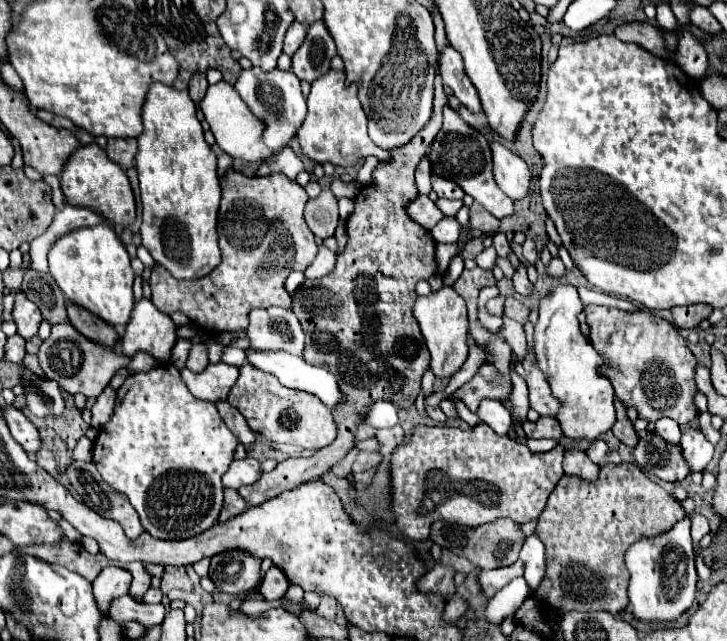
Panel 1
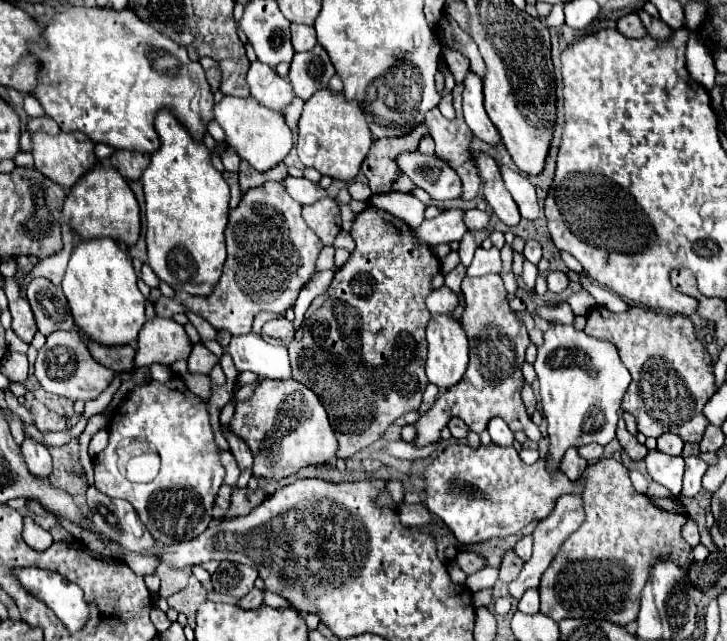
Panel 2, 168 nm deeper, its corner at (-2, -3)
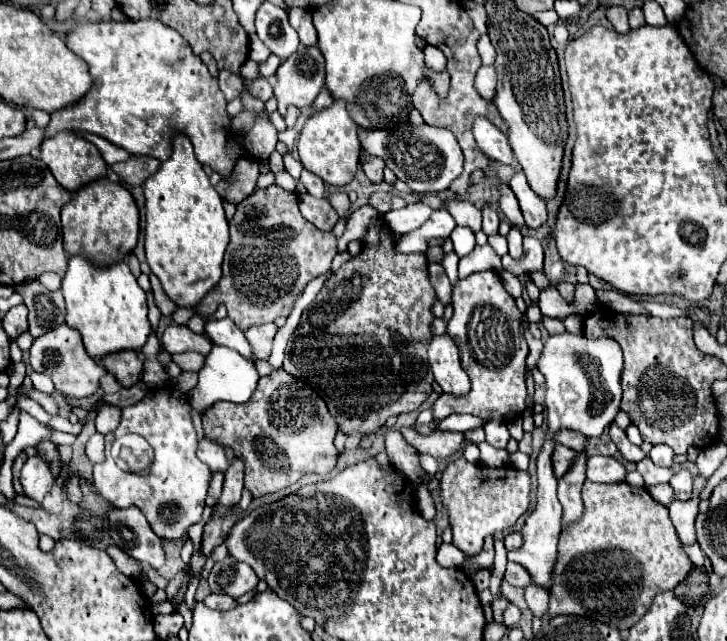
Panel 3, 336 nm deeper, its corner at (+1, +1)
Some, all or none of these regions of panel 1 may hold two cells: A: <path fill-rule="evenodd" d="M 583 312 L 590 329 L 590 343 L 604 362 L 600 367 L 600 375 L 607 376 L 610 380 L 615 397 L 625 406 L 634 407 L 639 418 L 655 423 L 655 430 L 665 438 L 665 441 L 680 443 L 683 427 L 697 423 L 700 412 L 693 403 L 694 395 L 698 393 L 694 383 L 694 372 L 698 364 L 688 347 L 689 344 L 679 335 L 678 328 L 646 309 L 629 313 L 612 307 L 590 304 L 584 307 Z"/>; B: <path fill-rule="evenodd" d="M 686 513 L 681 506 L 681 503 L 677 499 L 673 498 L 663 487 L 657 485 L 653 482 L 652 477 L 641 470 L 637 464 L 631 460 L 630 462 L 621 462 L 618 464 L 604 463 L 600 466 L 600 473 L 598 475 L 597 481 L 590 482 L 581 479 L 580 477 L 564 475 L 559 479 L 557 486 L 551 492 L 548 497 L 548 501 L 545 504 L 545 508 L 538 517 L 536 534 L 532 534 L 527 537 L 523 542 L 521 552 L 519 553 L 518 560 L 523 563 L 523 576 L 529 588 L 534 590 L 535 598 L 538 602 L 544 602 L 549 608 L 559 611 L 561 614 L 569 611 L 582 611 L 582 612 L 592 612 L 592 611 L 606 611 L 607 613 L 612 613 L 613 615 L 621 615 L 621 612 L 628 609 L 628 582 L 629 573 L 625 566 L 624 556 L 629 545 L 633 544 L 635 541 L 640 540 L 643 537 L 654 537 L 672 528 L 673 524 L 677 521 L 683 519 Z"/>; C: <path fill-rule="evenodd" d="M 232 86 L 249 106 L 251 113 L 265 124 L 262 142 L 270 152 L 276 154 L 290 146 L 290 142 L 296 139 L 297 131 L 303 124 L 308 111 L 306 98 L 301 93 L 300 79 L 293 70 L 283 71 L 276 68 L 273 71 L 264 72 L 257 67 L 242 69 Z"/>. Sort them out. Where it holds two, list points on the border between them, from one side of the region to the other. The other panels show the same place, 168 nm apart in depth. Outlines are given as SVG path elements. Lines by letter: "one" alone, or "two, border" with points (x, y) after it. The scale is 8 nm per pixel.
A: two, border (654, 422), (662, 416), (668, 416), (682, 427)
B: two, border (536, 533), (545, 549), (545, 572), (536, 590)
C: one

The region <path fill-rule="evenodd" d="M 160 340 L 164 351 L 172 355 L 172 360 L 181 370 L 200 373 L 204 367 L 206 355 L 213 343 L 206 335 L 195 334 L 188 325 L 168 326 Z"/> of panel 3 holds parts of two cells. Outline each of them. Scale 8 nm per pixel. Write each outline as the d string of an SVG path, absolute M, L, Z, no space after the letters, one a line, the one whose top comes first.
M188 325L168 326L160 340L163 350L171 355L182 354L182 352L199 352L200 355L207 355L213 346L206 335L195 334Z
M182 352L182 354L172 355L172 360L180 366L181 370L200 373L204 367L206 355L200 355L199 352Z

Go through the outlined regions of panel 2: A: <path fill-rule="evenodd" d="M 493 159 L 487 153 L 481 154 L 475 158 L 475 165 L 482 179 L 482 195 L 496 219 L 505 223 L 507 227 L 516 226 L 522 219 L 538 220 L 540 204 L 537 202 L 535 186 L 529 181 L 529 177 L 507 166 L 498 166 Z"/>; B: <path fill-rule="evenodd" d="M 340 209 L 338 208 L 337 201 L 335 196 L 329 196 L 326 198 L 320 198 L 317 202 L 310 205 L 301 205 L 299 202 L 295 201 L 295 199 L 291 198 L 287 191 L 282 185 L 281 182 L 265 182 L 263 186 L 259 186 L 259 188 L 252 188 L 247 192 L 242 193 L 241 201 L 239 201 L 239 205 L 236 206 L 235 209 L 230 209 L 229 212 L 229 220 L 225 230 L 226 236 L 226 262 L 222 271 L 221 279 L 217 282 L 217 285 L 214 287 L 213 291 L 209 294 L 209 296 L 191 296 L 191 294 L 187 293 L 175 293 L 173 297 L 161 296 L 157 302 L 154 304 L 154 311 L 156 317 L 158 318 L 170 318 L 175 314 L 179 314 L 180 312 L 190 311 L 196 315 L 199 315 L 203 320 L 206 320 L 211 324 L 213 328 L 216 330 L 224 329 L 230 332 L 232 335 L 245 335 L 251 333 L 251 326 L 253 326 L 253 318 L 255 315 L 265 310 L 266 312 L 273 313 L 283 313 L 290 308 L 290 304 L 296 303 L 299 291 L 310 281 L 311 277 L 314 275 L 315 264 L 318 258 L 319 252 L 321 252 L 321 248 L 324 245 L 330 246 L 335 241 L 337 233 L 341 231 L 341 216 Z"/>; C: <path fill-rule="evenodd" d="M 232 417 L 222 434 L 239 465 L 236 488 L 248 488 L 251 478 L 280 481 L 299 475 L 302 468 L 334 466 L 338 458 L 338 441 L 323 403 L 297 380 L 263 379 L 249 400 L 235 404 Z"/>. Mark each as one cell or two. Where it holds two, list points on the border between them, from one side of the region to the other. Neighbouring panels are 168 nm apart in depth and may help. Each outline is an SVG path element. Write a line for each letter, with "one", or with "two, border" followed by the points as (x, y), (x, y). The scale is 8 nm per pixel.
A: two, border (500, 166), (499, 170), (504, 185), (522, 218)
B: two, border (302, 205), (301, 214), (304, 221), (324, 244)
C: two, border (228, 427), (252, 453), (252, 477)

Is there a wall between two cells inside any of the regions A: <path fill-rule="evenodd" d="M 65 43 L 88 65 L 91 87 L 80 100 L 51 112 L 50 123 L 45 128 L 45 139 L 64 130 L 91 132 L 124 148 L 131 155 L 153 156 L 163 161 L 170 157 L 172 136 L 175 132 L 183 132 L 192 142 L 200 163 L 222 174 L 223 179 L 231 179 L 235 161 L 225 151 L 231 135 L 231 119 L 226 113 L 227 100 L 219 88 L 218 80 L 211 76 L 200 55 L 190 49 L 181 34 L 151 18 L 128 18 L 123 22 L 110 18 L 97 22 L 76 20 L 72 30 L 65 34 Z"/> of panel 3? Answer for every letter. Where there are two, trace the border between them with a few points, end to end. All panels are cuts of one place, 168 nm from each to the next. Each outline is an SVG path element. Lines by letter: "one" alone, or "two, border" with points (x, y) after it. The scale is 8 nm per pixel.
A: one

